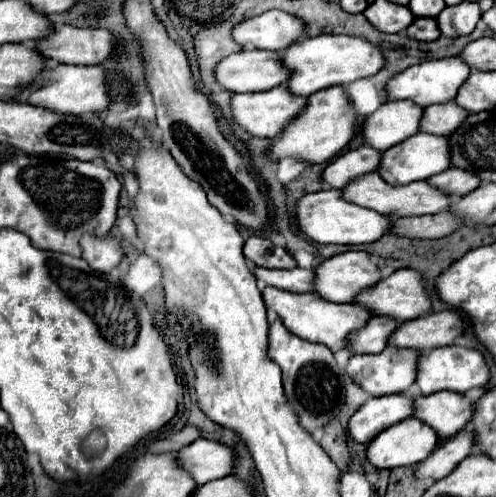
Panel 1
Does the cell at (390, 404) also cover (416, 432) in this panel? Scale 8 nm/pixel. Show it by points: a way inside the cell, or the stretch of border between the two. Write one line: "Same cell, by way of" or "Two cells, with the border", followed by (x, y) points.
Two cells, with the border (366, 446), (381, 431), (388, 429), (395, 423), (399, 423), (399, 421), (403, 421), (403, 419), (407, 419), (407, 417), (412, 417)

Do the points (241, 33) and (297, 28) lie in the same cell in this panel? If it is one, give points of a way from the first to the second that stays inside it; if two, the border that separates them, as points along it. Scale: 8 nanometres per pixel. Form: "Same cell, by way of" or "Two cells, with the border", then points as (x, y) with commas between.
Same cell, by way of (272, 31)

